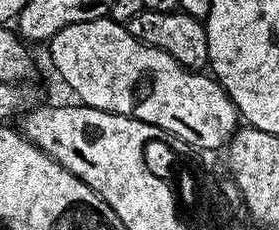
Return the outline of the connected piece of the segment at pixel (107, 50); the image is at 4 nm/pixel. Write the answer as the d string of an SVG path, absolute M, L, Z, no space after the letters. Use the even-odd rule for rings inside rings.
M109 17L70 23L49 40L51 63L55 71L75 90L80 104L93 109L108 111L114 115L127 115L131 119L140 119L149 125L157 125L168 136L180 139L191 147L200 147L203 151L215 151L226 148L241 123L233 101L224 93L222 85L210 74L203 71L190 71L182 67L169 53L141 43L127 31L122 23L114 23Z

